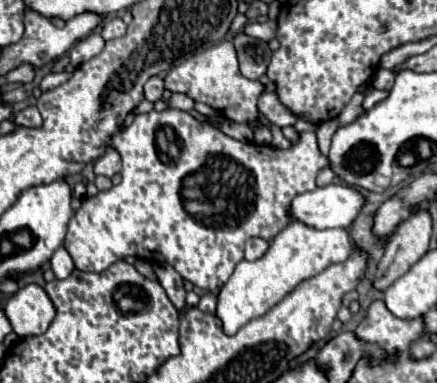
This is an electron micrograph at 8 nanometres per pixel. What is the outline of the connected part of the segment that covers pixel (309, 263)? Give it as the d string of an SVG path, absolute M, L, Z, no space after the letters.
M292 221L272 241L268 251L256 261L240 261L232 277L218 293L216 317L222 321L222 331L234 335L242 325L262 317L282 297L286 297L298 283L322 273L330 263L342 263L350 257L352 243L344 229L312 229L304 223Z

